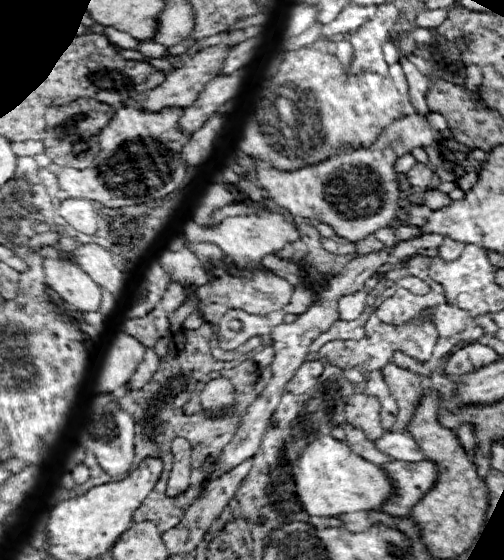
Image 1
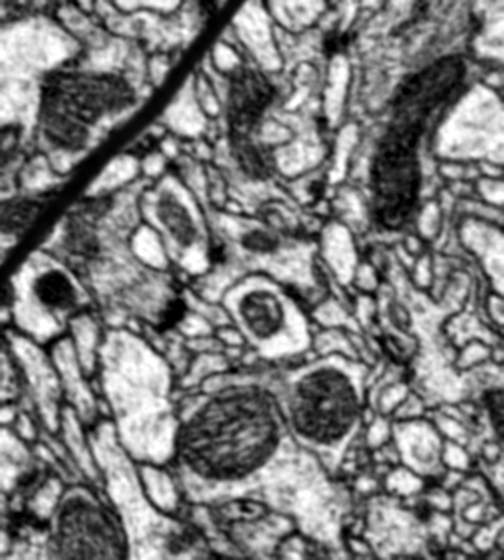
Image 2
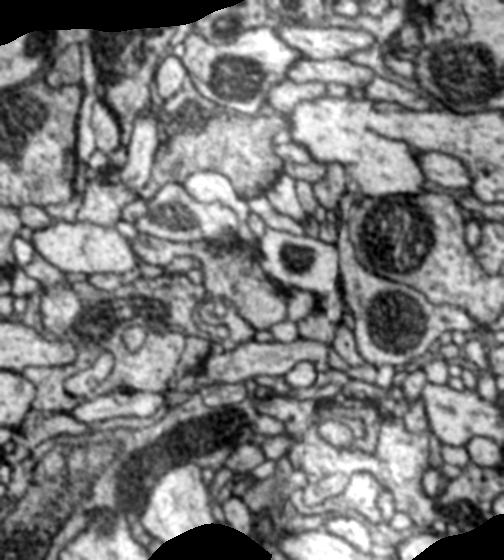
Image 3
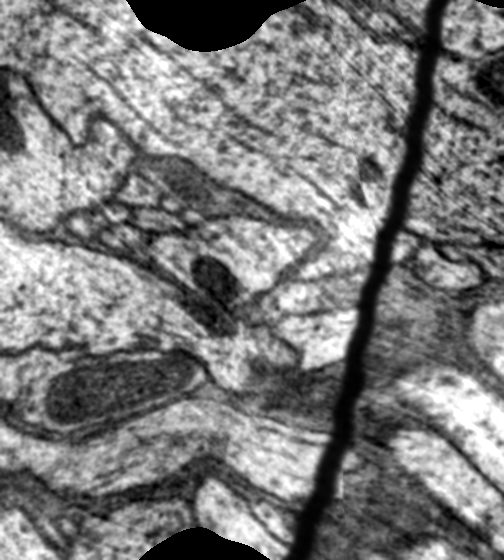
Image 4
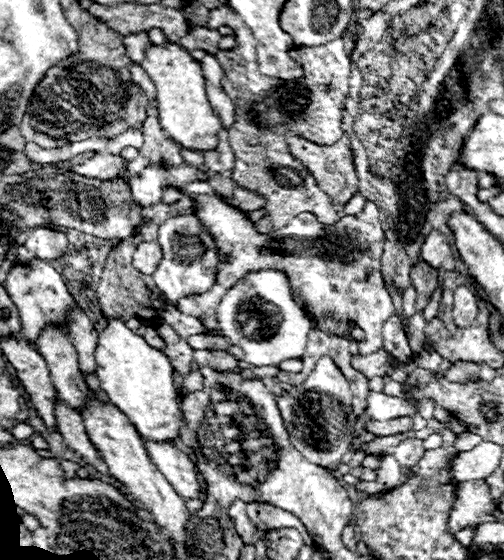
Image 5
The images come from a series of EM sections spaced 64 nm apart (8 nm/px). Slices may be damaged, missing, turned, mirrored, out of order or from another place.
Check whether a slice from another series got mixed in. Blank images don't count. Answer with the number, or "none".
4

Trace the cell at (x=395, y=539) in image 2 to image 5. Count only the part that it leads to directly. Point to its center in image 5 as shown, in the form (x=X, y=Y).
(x=412, y=531)

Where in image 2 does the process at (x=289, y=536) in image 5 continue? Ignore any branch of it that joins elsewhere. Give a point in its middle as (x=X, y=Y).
(x=258, y=538)

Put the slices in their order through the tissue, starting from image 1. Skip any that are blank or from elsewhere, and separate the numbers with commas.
1, 3, 2, 5

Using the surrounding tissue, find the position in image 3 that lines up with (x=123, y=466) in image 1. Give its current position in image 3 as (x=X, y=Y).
(x=52, y=331)

